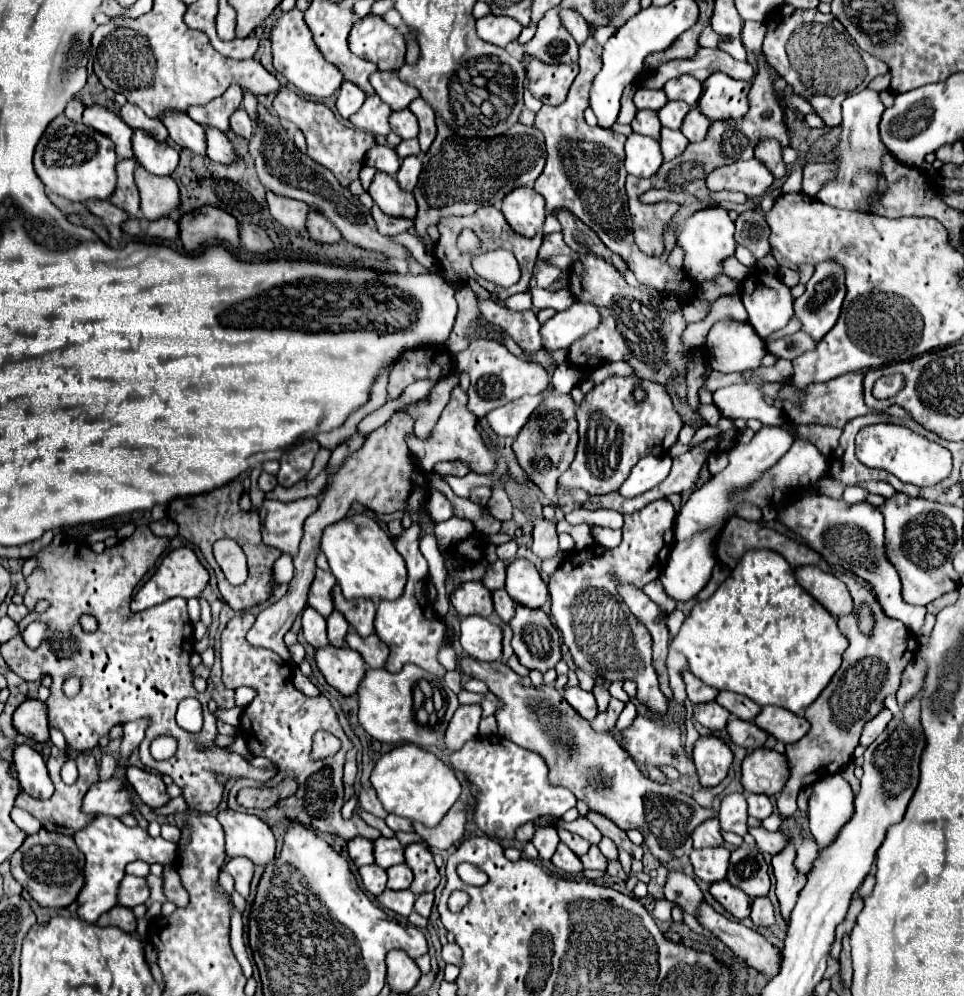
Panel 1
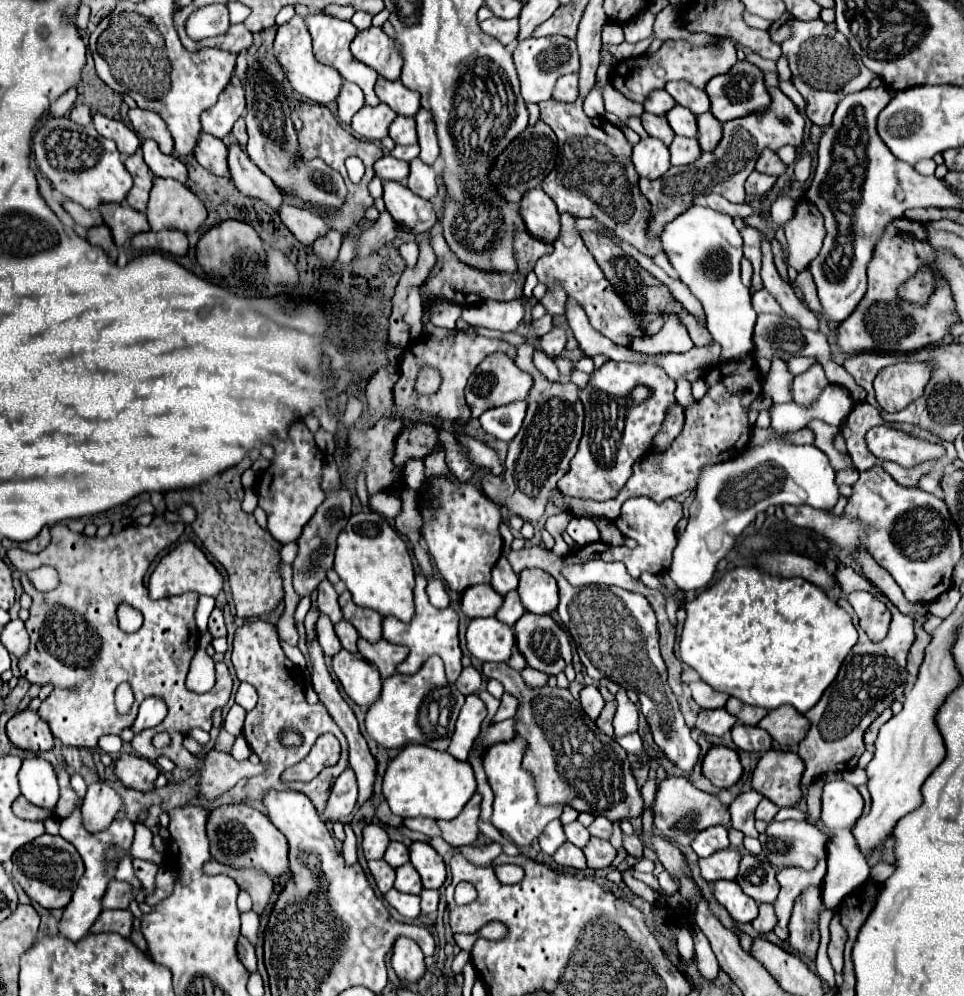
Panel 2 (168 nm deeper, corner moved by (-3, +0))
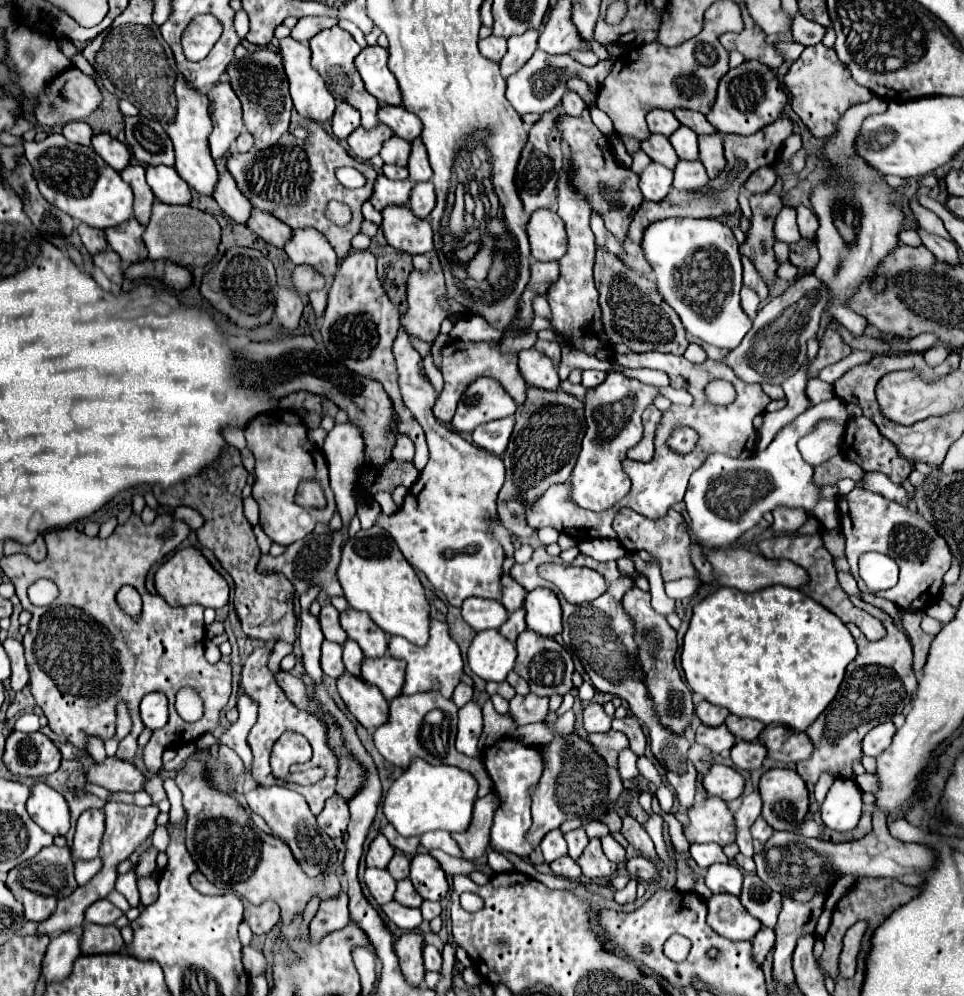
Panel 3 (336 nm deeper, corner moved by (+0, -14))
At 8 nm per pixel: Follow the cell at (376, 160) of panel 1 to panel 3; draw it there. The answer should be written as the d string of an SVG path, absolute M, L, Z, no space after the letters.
M383 174L377 176L377 182L375 182L375 188L373 188L373 196L369 198L369 202L377 208L377 210L383 210L387 206L407 206L409 202L409 194L411 194L411 180L401 180L401 182L395 182L395 180L389 180L385 178Z

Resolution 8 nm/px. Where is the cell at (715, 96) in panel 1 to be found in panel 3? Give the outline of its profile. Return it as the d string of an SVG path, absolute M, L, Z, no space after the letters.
M745 60L741 66L731 68L719 82L717 100L707 120L723 134L755 134L763 126L777 120L787 106L787 94L777 80L773 68L757 62Z

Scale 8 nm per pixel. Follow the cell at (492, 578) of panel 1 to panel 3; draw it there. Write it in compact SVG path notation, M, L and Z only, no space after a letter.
M503 576L503 598L501 598L501 604L509 612L515 612L517 608L521 608L523 602L525 602L525 596L527 596L527 590L521 584L517 584L511 576Z

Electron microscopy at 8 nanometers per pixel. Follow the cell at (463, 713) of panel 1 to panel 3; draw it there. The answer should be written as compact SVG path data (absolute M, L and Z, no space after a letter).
M475 702L465 704L459 710L459 732L457 732L457 750L467 754L467 756L481 756L479 748L479 736L483 730L483 720L481 720L481 708Z

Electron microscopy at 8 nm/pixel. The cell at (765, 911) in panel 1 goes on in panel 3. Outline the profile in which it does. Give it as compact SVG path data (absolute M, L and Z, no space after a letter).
M761 928L757 932L757 936L753 938L753 950L751 950L753 960L755 960L757 966L763 964L767 952L773 948L773 944L775 944L775 932L771 928Z

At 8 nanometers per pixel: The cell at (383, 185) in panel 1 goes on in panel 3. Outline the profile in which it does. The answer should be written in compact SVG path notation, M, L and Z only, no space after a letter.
M389 206L383 210L381 224L387 242L407 254L425 254L433 250L433 230L427 220L417 218L405 206Z

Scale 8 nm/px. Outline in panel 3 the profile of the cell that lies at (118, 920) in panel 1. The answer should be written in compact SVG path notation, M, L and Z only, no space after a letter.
M83 924L81 928L81 954L115 954L123 946L123 938L115 926Z

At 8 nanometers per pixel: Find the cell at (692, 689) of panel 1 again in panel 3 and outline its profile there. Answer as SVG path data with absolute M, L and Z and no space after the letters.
M705 700L695 708L695 712L701 718L701 722L707 724L707 726L721 726L725 722L725 718L729 716L729 710L727 708L713 706L713 704L705 702Z

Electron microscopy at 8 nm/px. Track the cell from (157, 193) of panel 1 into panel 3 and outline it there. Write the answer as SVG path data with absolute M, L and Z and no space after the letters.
M153 204L151 222L143 234L143 242L149 250L149 260L169 260L189 266L207 266L215 256L221 242L221 226L215 216L209 216L191 206L171 206L171 204Z

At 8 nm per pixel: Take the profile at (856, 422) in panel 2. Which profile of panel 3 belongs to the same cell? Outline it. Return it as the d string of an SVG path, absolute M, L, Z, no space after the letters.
M865 416L851 418L847 422L847 432L843 438L843 452L849 460L857 462L867 472L881 472L889 476L895 484L907 480L913 464L899 456L897 448L881 436L875 424Z

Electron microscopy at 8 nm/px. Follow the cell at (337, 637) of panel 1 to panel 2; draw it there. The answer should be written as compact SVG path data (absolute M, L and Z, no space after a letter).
M340 620L338 624L334 624L334 630L336 630L336 636L340 638L340 644L344 650L356 654L356 640L358 640L358 634L356 634L356 628L348 622L348 620Z

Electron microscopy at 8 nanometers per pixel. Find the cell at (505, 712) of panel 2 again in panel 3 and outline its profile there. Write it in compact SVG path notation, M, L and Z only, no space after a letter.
M535 694L515 696L511 700L511 710L509 710L509 714L517 720L519 726L531 722L543 722L547 712L549 712L549 698L541 698Z

